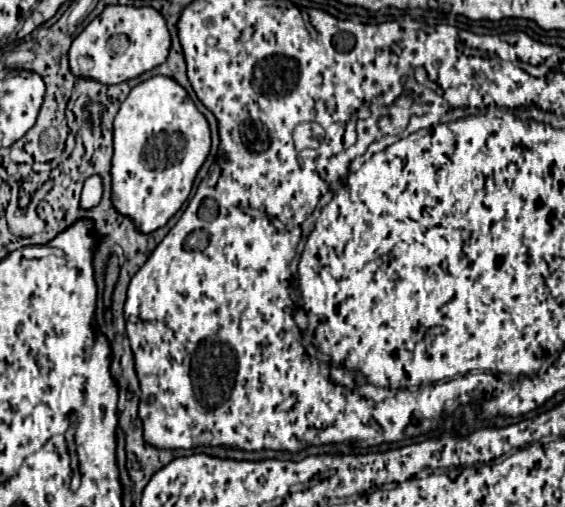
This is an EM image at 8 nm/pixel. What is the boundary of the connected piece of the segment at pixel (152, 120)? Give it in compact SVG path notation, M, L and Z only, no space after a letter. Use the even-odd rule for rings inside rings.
M154 76L140 82L122 102L114 118L114 154L112 154L112 206L122 216L128 216L144 234L162 228L186 202L194 176L210 152L210 130L206 118L198 112L186 90L168 76Z

